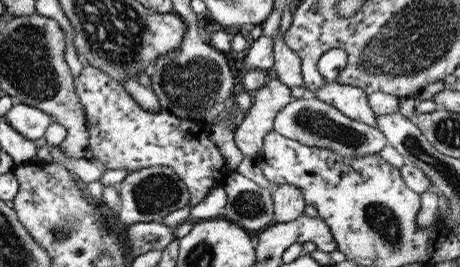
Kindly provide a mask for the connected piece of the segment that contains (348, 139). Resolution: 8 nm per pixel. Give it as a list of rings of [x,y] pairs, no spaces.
[[[313,96],[294,98],[276,112],[272,128],[277,134],[281,134],[289,140],[295,140],[299,144],[327,148],[339,156],[351,156],[351,158],[353,156],[361,158],[367,154],[378,153],[386,145],[385,137],[379,132],[379,129],[367,127],[361,122],[343,117],[340,113],[333,106],[321,102],[319,98]]]

